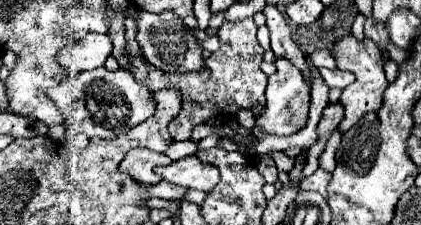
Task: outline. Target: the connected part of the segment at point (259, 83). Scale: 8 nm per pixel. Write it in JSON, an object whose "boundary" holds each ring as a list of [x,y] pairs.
{"boundary":[[[252,17],[236,21],[236,23],[224,23],[218,31],[220,49],[212,53],[210,59],[204,61],[204,67],[200,73],[190,73],[180,77],[178,73],[164,73],[156,71],[154,65],[148,65],[142,57],[130,59],[130,71],[136,79],[140,79],[144,85],[150,85],[152,91],[158,91],[162,87],[176,87],[182,93],[182,109],[168,126],[170,137],[174,141],[186,141],[192,135],[192,129],[200,123],[206,123],[208,117],[226,117],[234,115],[238,109],[250,109],[254,115],[260,113],[266,105],[266,83],[268,77],[260,71],[260,63],[264,61],[264,49],[256,41],[256,23]]]}

